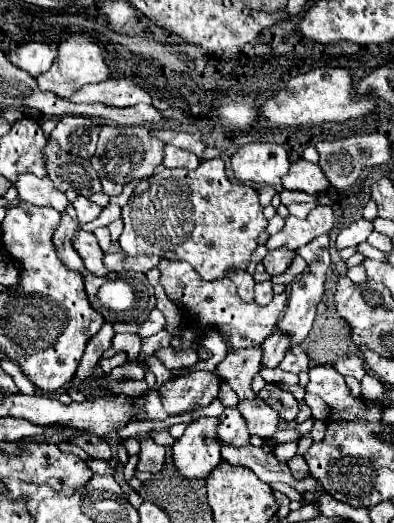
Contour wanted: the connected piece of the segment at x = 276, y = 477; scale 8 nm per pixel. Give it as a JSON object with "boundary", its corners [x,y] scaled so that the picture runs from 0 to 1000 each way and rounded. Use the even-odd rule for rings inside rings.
{"boundary":[[[627,849],[617,860],[612,857],[586,857],[586,853],[581,857],[561,853],[561,872],[566,872],[566,880],[581,880],[591,887],[617,887],[617,891],[637,895],[678,925],[723,922],[728,929],[749,933],[759,945],[805,937],[794,914],[779,910],[769,918],[749,918],[739,910],[739,899],[728,895],[728,887],[708,883],[698,876],[698,868],[683,868],[683,864],[673,864],[662,857],[647,857],[637,849]]]}

